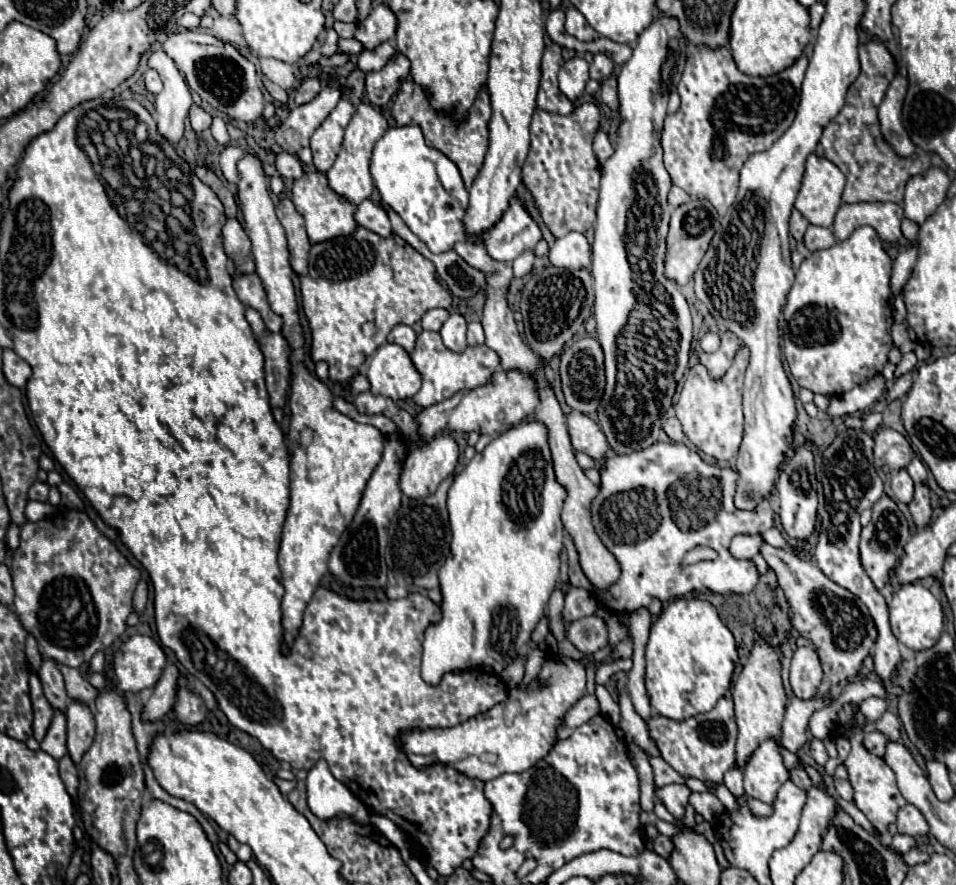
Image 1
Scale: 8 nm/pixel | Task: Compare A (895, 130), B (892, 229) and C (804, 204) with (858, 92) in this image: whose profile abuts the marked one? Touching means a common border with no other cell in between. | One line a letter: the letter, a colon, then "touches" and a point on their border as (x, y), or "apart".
A: touches (880, 129)
B: touches (872, 201)
C: touches (838, 168)

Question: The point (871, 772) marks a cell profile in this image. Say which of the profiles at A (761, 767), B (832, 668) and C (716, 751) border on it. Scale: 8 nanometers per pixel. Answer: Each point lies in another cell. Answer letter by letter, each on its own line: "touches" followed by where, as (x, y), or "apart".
A: apart
B: apart
C: apart

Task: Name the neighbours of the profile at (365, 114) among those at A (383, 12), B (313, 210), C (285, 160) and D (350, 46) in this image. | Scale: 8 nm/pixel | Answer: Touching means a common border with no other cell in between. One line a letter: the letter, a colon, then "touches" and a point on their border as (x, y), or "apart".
A: apart
B: touches (337, 192)
C: apart
D: apart

